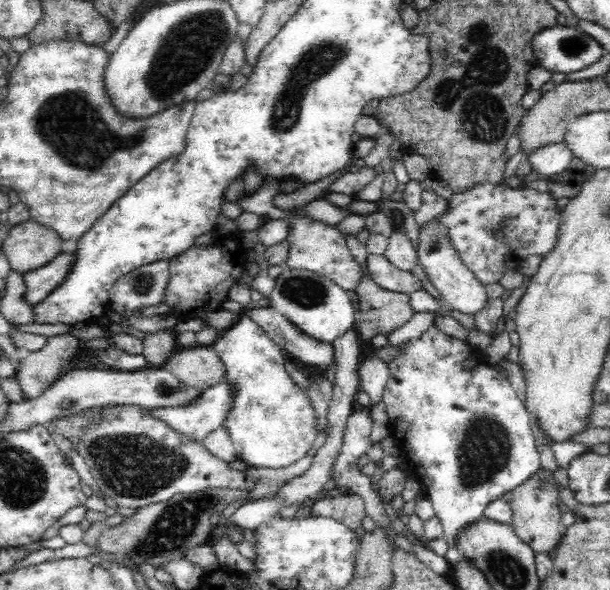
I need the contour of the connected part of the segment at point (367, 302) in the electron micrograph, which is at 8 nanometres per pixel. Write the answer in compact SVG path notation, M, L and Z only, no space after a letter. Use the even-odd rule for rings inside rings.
M364 276L354 292L358 297L359 308L356 332L360 339L369 344L374 335L392 334L416 313L410 304L409 295L384 290L368 276Z

